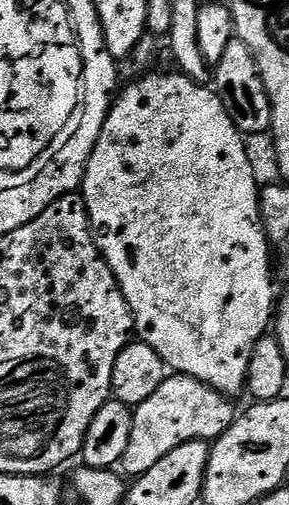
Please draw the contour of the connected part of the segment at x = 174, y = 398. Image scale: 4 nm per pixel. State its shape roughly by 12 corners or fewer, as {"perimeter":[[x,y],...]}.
{"perimeter":[[169,375],[135,405],[123,471],[138,478],[238,415],[225,393]]}

